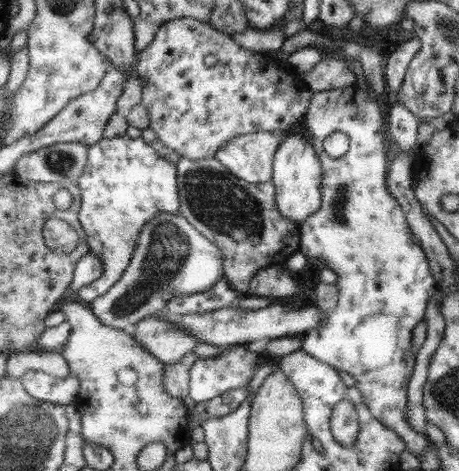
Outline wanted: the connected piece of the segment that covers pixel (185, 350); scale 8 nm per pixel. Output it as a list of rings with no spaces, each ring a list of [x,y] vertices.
[[[167,317],[140,320],[136,324],[136,333],[132,335],[142,348],[164,365],[180,362],[199,343],[188,333],[180,332]]]

